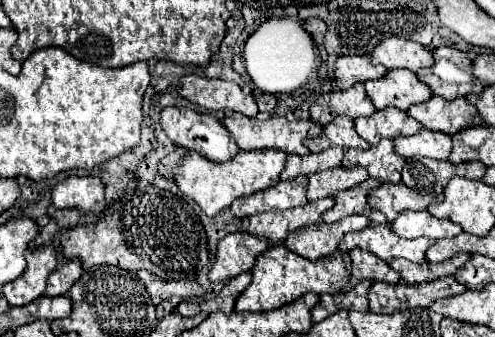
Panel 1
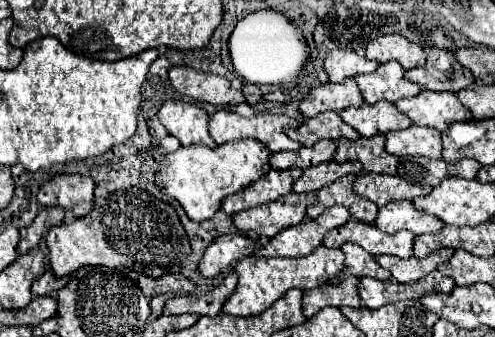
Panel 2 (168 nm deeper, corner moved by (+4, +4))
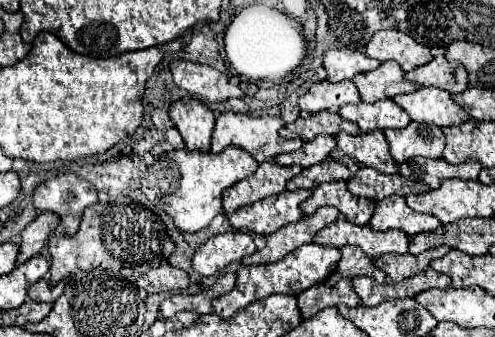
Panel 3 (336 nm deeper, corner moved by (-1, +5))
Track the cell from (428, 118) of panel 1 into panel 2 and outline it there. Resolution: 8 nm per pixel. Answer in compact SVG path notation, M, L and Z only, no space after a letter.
M420 91L412 99L400 99L394 103L402 113L406 113L414 125L434 127L444 131L456 121L470 121L472 113L458 101L454 93Z

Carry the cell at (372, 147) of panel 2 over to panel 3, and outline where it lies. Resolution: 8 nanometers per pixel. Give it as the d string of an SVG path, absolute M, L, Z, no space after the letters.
M381 130L357 136L349 136L345 132L337 134L337 146L333 148L331 158L341 160L343 156L351 156L361 162L361 166L371 166L383 174L395 174L399 170L397 162L389 154L389 146Z

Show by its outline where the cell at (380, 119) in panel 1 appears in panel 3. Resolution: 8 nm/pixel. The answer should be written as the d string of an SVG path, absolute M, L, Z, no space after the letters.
M379 100L375 104L347 104L341 106L339 110L341 118L355 122L361 132L371 132L371 130L387 130L387 128L405 128L411 118L397 106L393 100Z

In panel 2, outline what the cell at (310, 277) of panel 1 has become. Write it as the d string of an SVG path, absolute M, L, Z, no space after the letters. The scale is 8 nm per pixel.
M324 245L316 247L308 257L272 257L272 259L258 259L258 257L244 257L236 265L238 285L236 291L226 299L222 313L234 317L250 317L258 315L268 309L276 299L280 299L288 289L312 289L322 283L330 283L344 267L344 253L342 249L328 249Z

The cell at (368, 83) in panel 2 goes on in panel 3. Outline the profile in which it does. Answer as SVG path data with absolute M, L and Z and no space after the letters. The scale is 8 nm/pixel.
M393 60L383 62L377 70L357 74L353 78L353 82L359 88L363 102L377 102L383 98L395 98L399 94L415 92L419 88L415 82L405 80L405 72Z

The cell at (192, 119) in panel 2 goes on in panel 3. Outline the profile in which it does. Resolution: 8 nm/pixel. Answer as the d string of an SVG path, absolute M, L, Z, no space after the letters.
M179 100L171 104L169 118L181 132L189 150L207 152L211 148L211 132L215 126L215 114L199 100Z

